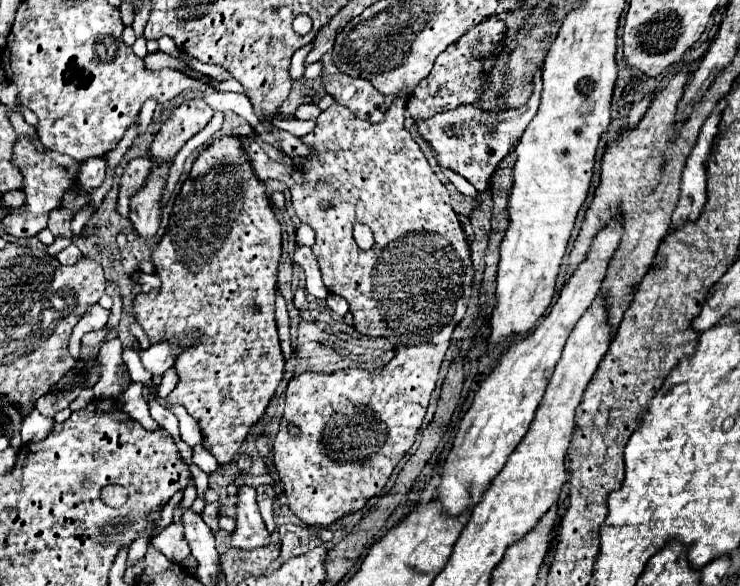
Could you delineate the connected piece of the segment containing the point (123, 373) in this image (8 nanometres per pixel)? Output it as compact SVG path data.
M110 338L100 346L98 362L100 362L100 380L94 384L96 398L116 400L126 384L130 384L130 376L126 364L120 356L122 344L118 338Z

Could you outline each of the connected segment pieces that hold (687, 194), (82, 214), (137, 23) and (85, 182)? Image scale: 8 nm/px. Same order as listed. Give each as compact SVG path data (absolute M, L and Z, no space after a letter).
M724 100L718 102L718 106L714 108L714 112L708 116L708 120L704 122L698 142L692 150L692 154L688 156L684 174L682 174L682 186L680 186L680 202L672 214L672 224L680 226L686 218L696 220L702 206L704 206L704 196L706 196L706 160L710 154L710 146L712 140L716 136L718 130L718 122L720 122L720 112L724 110Z
M86 204L80 212L76 212L71 222L72 232L74 232L74 234L81 234L82 226L86 224L86 220L88 220L92 214L94 214L94 208L92 208L90 204Z
M150 2L144 4L142 10L138 10L138 12L134 14L134 24L132 24L132 28L134 28L134 32L136 32L138 38L144 34L144 26L146 26L146 22L148 22L148 12L150 12Z
M88 158L82 162L76 184L80 190L98 188L106 178L106 160L104 158Z

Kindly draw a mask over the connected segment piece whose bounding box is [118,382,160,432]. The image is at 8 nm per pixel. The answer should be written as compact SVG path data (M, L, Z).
M132 382L124 390L124 394L118 398L118 404L120 404L122 412L126 412L130 418L138 420L148 432L158 432L160 430L160 426L150 418L148 402L142 396L142 384L140 382Z

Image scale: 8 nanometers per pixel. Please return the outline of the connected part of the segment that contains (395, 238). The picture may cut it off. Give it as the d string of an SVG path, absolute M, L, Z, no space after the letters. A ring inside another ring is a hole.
M406 94L394 96L394 104L386 110L384 120L380 124L368 124L368 122L356 118L348 108L344 108L340 104L332 104L328 110L324 110L318 116L316 128L310 134L300 138L308 148L312 148L312 152L308 156L302 156L300 164L294 164L294 166L284 166L280 162L272 162L256 142L250 144L248 136L240 136L242 138L242 152L244 152L244 156L248 156L250 168L256 174L256 178L262 180L262 182L268 180L268 178L276 178L276 180L284 182L288 186L288 190L292 192L292 204L294 204L296 216L302 222L306 222L306 224L310 224L314 228L316 242L312 246L312 252L314 252L314 256L318 256L316 260L318 260L318 266L320 266L320 272L322 272L324 286L328 288L328 292L334 292L334 294L346 298L346 302L350 304L350 312L354 316L354 328L361 334L370 334L372 332L374 336L378 334L376 330L402 330L402 344L394 348L394 358L386 366L382 366L378 372L356 370L356 368L354 370L340 370L340 372L334 372L334 374L308 374L306 372L306 374L300 374L300 376L294 376L288 382L288 388L286 388L286 394L284 394L284 416L280 420L280 430L278 430L278 436L274 440L274 464L276 464L276 470L278 470L278 478L284 484L284 494L288 498L290 510L306 526L314 526L314 528L326 528L332 522L336 522L338 518L364 508L364 504L386 486L392 470L396 468L396 464L404 458L404 454L414 444L416 432L418 432L418 428L420 428L420 424L424 420L424 414L426 414L426 408L428 408L428 402L430 402L430 394L432 394L432 390L436 386L438 370L440 370L440 364L442 364L444 354L448 350L448 344L450 344L450 338L452 338L452 330L462 320L462 316L466 312L466 306L468 306L468 300L470 300L470 290L472 290L470 286L472 286L474 270L472 270L472 260L470 260L468 246L466 246L466 236L464 236L464 230L462 230L462 226L458 222L456 212L450 206L450 196L448 196L444 184L432 172L430 164L426 162L420 146L414 142L410 132L404 130L404 114L402 114L402 110L406 106L406 100L408 100ZM294 172L302 174L302 178L304 178L302 184L294 182L294 178L292 178ZM324 202L328 202L330 208L322 208ZM358 222L370 226L370 230L374 232L374 246L370 250L360 250L356 246L356 242L352 240L352 226L358 224ZM290 424L300 428L300 436L294 438L294 436L288 434L288 426Z

